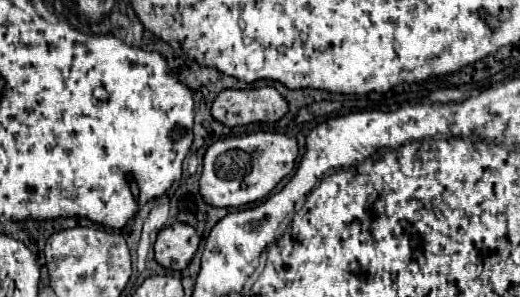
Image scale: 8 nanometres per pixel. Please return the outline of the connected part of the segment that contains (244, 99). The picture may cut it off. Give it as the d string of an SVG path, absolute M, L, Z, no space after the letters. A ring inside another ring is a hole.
M273 88L223 90L211 106L211 114L225 126L243 126L251 122L277 122L289 110L287 100Z

